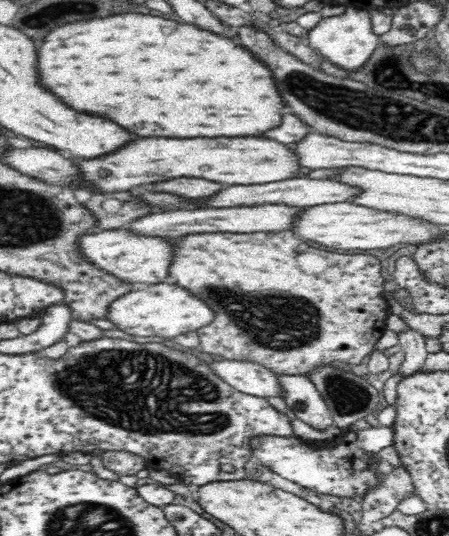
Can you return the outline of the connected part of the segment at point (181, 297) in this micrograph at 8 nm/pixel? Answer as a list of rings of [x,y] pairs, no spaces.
[[[156,283],[141,290],[132,290],[112,300],[106,312],[106,319],[116,329],[130,336],[173,339],[180,334],[198,330],[212,322],[214,311],[198,297],[176,284]]]

